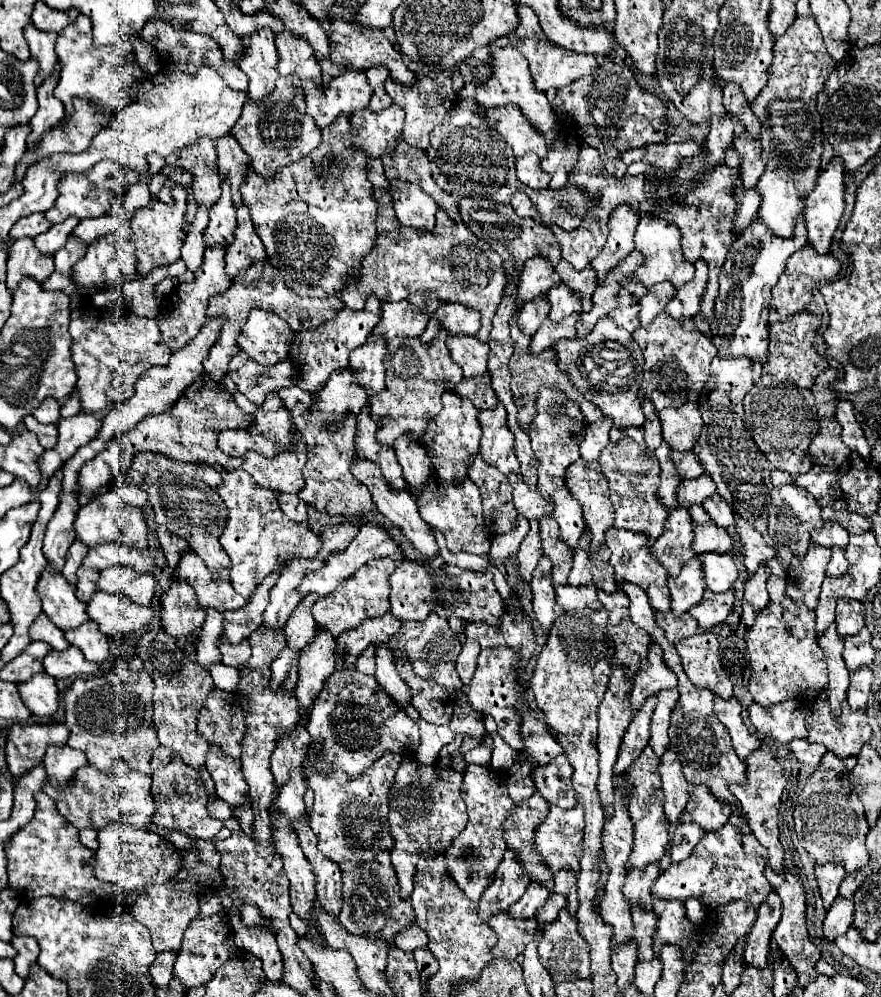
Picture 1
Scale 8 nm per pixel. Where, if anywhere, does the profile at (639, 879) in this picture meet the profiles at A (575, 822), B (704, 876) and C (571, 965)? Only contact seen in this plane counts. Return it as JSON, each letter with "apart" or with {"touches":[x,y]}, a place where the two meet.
{"A":"apart","B":{"touches":[652,884]},"C":"apart"}

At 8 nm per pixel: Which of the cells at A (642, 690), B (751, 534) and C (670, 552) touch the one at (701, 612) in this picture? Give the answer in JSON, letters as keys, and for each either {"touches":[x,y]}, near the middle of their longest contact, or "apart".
{"A":"apart","B":"apart","C":"apart"}

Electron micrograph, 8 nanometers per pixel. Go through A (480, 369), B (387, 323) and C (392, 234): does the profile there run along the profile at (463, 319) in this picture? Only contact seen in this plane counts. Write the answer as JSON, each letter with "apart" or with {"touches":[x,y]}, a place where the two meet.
{"A":{"touches":[462,333]},"B":{"touches":[427,320]},"C":{"touches":[467,306]}}

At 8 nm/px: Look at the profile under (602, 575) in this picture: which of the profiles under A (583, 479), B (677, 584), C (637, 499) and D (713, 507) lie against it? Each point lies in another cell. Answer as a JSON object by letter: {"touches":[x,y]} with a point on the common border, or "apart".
{"A":{"touches":[588,542]},"B":"apart","C":"apart","D":"apart"}

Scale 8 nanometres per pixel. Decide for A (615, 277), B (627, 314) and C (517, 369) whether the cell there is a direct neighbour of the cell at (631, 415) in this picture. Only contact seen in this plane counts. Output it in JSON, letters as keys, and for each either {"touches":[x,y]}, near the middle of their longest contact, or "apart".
{"A":{"touches":[592,328]},"B":{"touches":[617,325]},"C":{"touches":[572,386]}}

